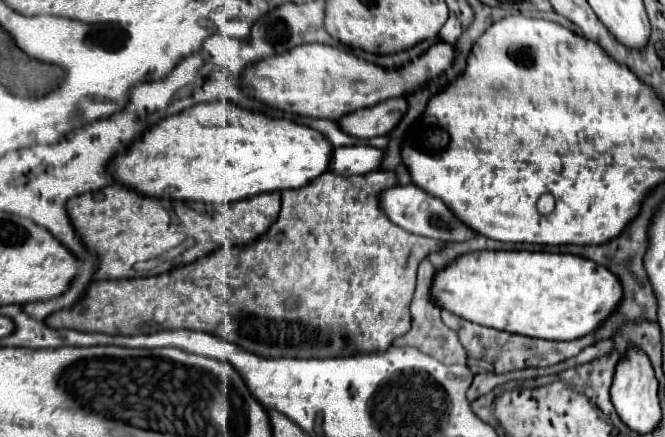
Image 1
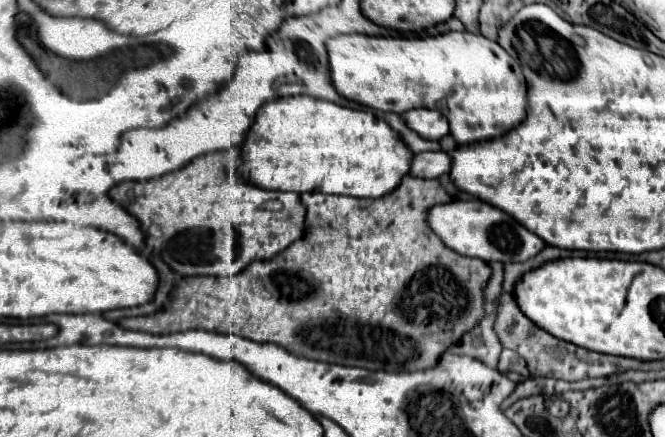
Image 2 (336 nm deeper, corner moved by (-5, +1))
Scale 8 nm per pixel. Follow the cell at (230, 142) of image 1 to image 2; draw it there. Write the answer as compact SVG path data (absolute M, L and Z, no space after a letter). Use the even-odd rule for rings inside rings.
M310 95L278 97L262 105L248 133L248 139L242 145L242 153L244 159L238 171L246 181L254 183L256 187L294 193L320 191L366 199L392 193L402 183L402 177L410 173L410 165L414 159L414 153L408 149L402 137L382 117L376 117L372 111L348 109L326 99L314 99Z

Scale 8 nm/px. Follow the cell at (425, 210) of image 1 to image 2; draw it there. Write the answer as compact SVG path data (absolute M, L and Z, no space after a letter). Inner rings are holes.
M452 201L446 205L436 205L428 211L428 223L434 233L456 253L478 257L488 263L522 263L532 259L546 247L546 243L538 235L528 231L514 217L484 201Z

